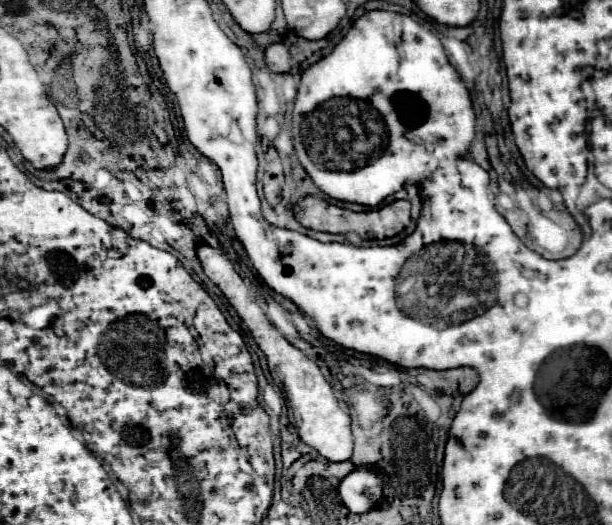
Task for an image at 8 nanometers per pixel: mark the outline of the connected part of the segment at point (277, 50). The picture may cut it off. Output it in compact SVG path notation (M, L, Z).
M274 43L266 49L266 67L274 73L286 73L290 69L290 53L282 43Z

